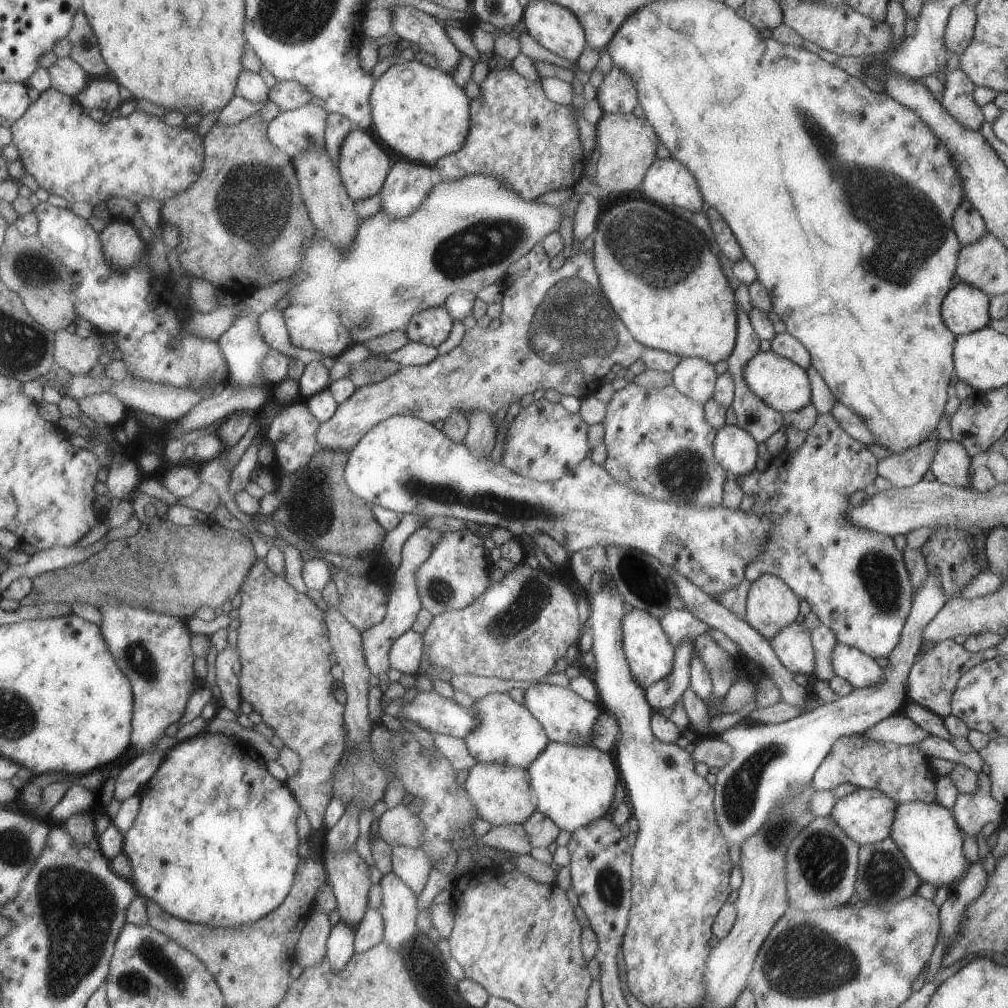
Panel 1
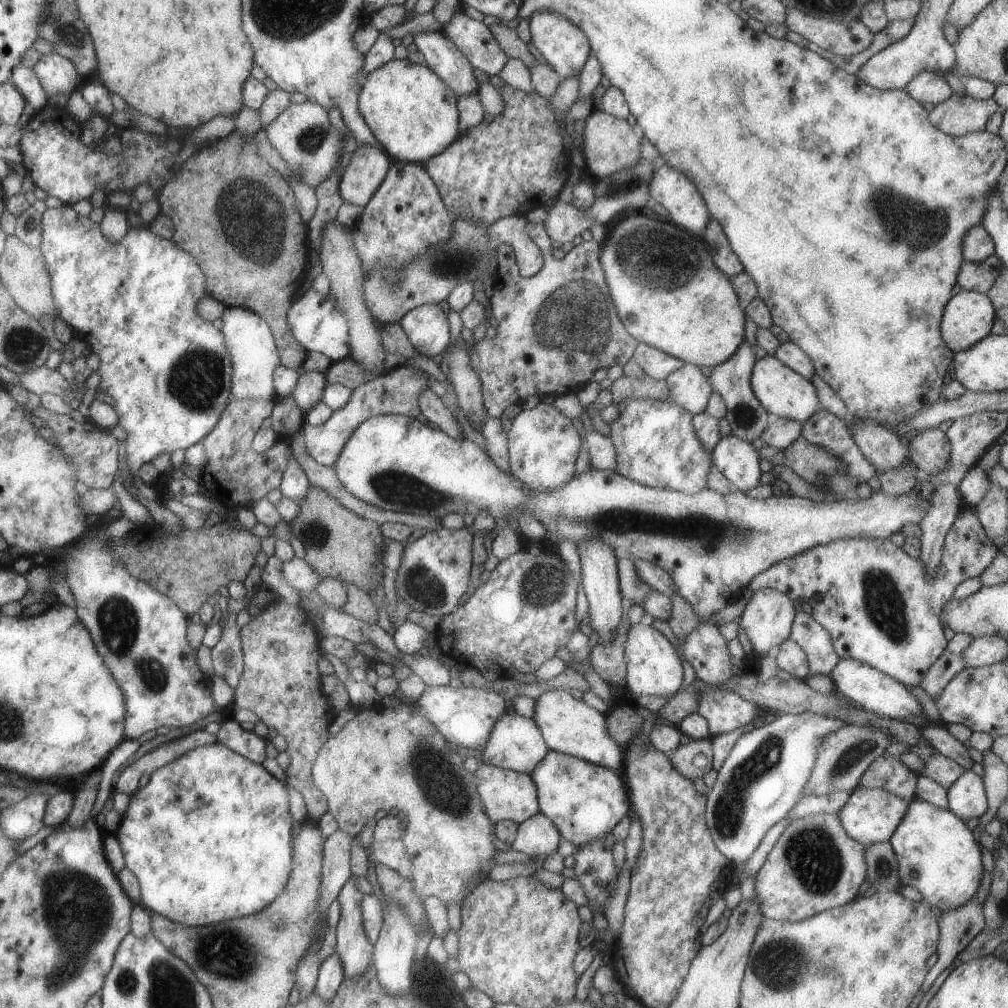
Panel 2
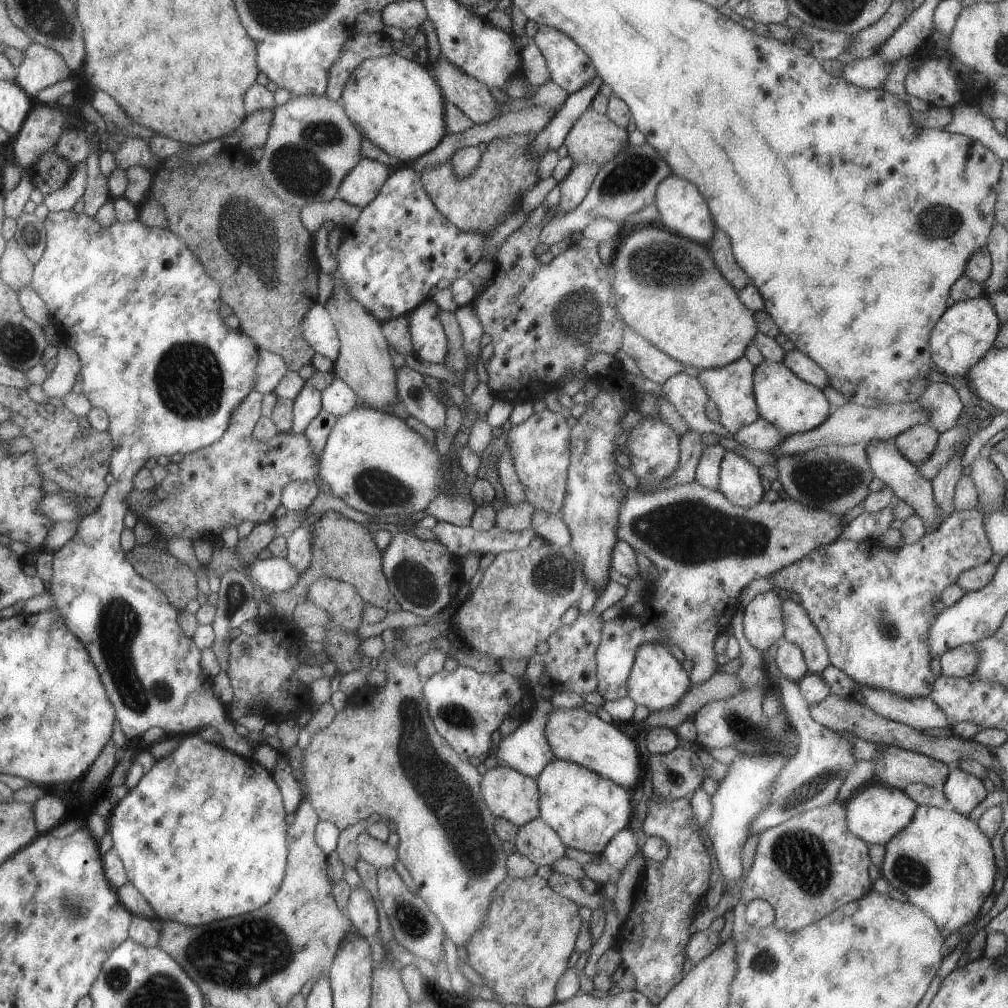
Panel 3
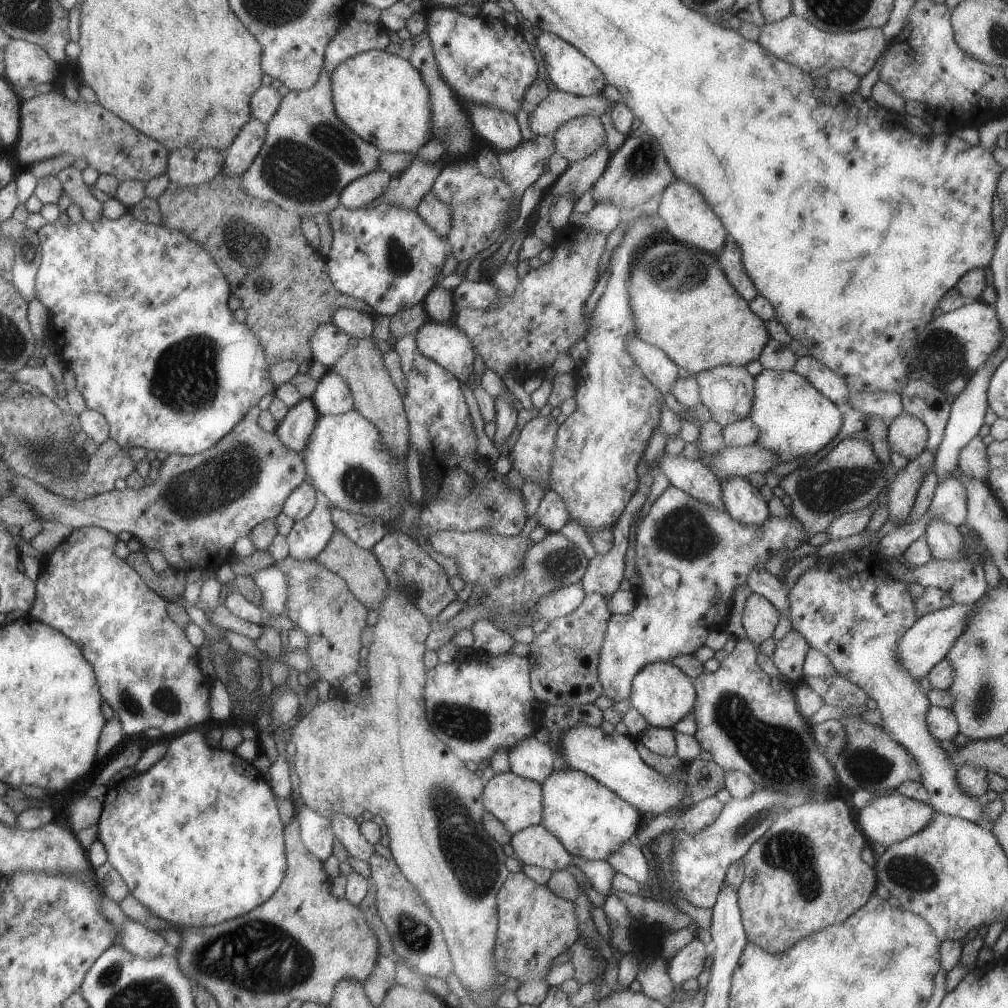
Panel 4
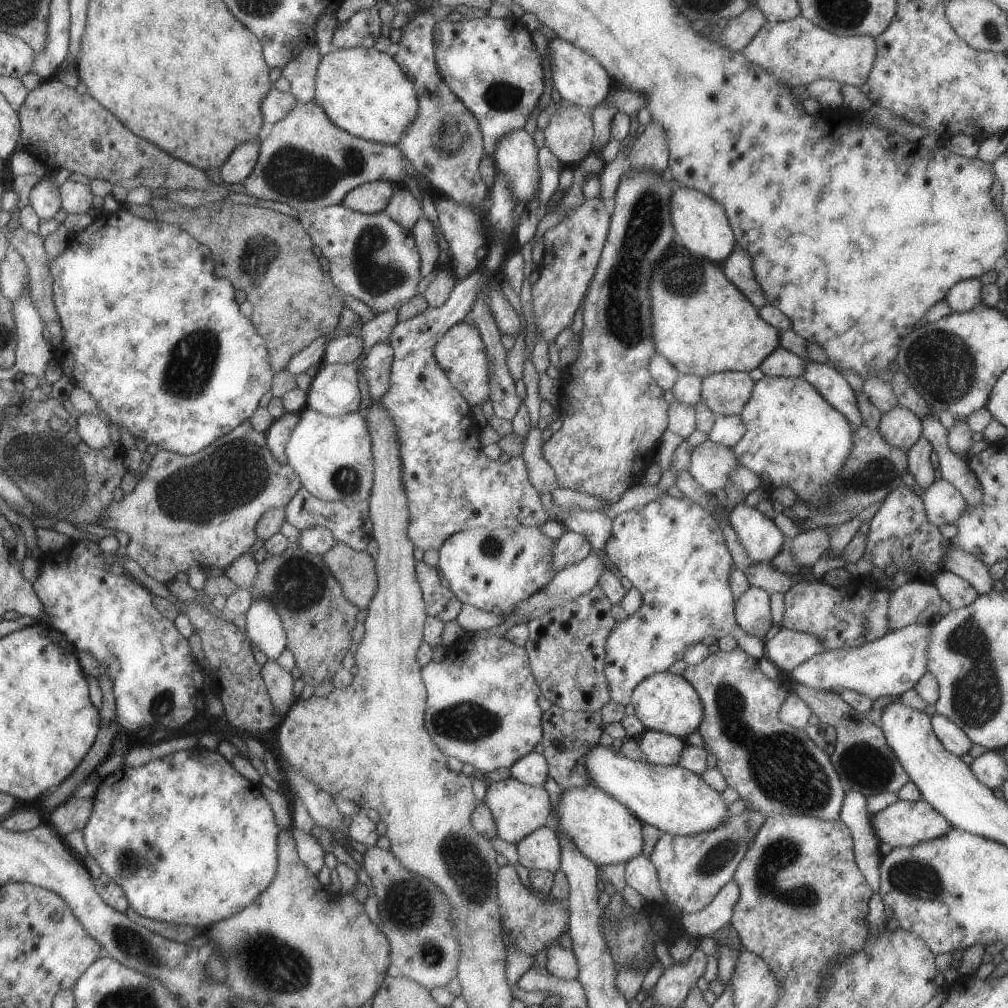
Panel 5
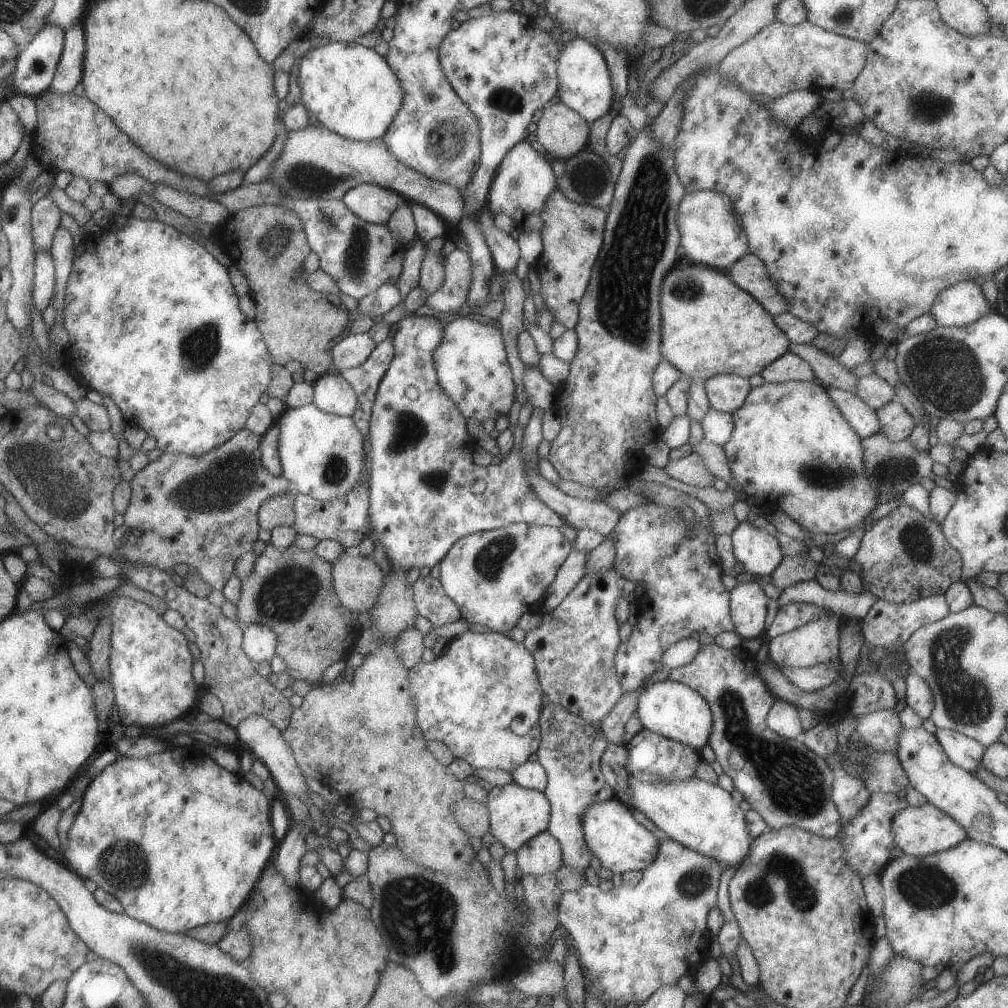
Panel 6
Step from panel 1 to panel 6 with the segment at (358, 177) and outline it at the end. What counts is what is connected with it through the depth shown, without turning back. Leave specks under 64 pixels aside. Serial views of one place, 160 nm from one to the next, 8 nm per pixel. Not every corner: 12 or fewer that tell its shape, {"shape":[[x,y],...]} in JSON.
{"shape":[[370,183],[341,198],[354,216],[386,224],[399,194]]}

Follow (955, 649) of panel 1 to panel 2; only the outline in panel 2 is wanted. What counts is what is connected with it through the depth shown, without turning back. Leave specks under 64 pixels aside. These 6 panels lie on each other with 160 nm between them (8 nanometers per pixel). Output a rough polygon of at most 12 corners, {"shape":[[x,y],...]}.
{"shape":[[945,649],[923,673],[918,686],[935,701],[965,667],[959,653]]}

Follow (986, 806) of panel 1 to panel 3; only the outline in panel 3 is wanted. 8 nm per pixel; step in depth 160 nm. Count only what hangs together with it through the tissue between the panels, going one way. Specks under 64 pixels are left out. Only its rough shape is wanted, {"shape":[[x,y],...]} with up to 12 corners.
{"shape":[[949,770],[942,791],[967,817],[987,794],[980,778]]}

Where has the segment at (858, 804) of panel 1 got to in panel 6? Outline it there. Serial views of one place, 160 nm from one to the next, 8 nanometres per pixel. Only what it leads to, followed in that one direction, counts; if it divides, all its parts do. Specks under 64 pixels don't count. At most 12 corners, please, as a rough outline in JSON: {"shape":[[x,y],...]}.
{"shape":[[928,803],[891,820],[895,847],[916,857],[943,852],[965,830]]}

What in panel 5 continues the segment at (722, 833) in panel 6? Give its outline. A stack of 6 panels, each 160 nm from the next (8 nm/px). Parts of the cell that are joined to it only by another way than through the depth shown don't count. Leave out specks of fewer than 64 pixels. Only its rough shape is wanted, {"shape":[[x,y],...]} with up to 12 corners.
{"shape":[[597,743],[591,783],[663,833],[708,831],[720,793],[679,765]]}

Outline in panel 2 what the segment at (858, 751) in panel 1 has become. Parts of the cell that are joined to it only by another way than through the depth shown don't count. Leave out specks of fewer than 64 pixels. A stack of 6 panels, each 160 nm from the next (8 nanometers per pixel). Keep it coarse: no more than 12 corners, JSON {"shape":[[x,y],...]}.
{"shape":[[879,755],[858,785],[909,803],[917,777],[899,757]]}

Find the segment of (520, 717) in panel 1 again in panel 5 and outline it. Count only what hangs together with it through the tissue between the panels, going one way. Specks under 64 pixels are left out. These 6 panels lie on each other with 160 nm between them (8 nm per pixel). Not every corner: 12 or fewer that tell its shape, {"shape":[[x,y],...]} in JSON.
{"shape":[[529,751],[510,766],[510,776],[541,787],[548,764]]}

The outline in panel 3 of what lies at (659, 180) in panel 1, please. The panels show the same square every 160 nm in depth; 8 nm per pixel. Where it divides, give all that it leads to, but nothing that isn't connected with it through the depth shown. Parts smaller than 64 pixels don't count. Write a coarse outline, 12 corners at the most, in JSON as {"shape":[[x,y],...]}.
{"shape":[[669,173],[654,200],[665,229],[707,245],[715,226],[691,182]]}

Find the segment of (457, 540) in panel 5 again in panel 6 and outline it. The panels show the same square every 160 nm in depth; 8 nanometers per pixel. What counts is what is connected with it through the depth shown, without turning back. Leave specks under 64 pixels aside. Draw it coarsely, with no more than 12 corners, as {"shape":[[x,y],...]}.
{"shape":[[507,524],[459,538],[438,581],[474,628],[505,635],[572,545]]}

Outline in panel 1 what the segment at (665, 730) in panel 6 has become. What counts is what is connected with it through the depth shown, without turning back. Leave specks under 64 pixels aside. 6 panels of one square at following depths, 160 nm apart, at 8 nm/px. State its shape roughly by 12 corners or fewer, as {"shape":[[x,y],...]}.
{"shape":[[641,609],[621,619],[622,649],[641,688],[671,672],[674,646]]}

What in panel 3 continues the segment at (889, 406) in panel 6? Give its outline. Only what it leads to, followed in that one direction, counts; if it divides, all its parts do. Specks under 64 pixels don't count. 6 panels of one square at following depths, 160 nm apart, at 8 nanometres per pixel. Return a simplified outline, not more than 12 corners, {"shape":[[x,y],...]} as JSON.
{"shape":[[915,425],[894,439],[917,466],[932,455],[938,432]]}

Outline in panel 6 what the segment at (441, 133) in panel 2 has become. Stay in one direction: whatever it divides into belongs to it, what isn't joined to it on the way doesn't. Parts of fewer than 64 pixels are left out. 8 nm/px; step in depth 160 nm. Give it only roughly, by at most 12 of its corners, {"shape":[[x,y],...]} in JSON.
{"shape":[[329,41],[299,102],[351,141],[381,139],[403,94],[385,57]]}

